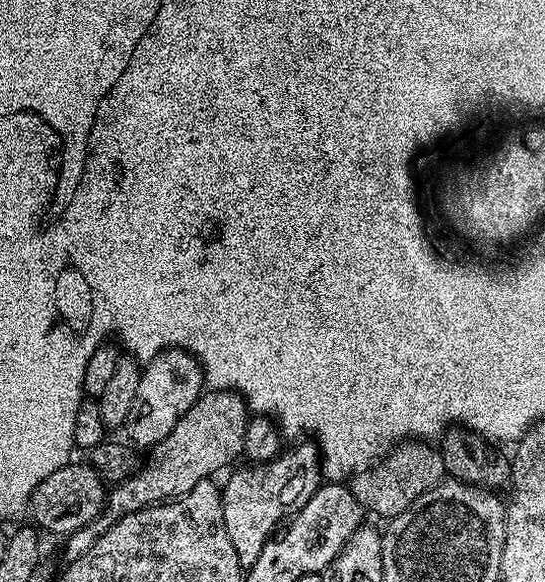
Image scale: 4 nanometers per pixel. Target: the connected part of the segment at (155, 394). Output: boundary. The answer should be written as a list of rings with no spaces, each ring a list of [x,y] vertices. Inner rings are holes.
[[[167,347],[142,367],[140,385],[132,401],[132,413],[126,419],[125,438],[135,448],[152,449],[172,433],[176,421],[188,413],[188,409],[204,391],[204,371],[197,359],[181,347]]]

